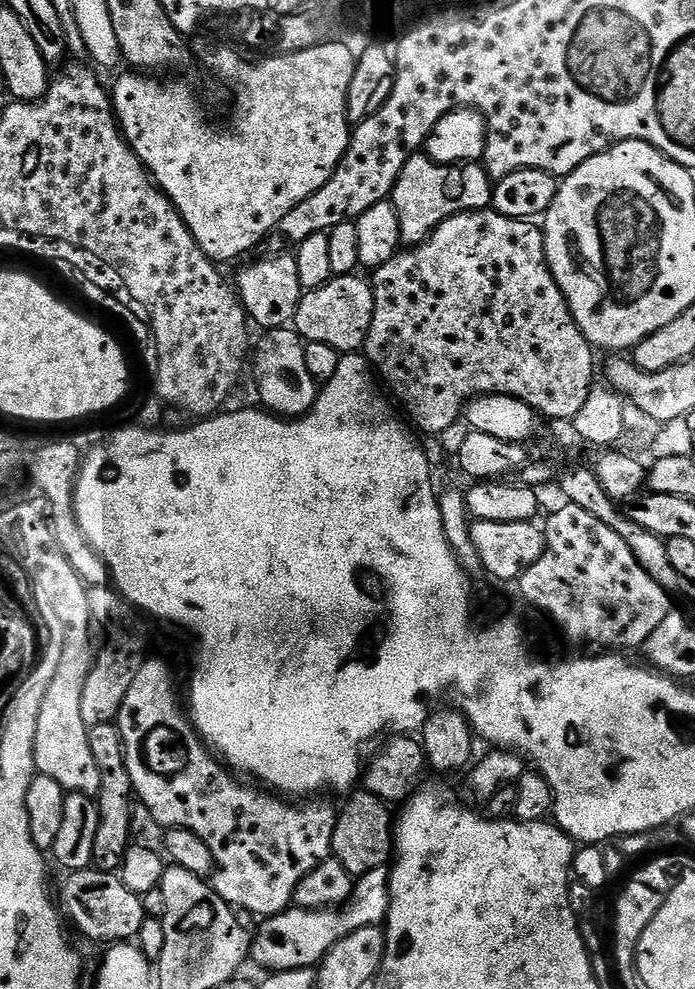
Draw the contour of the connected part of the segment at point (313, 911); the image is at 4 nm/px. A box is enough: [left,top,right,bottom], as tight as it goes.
[250,867,392,973]

